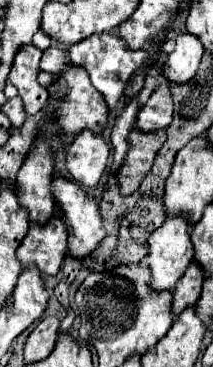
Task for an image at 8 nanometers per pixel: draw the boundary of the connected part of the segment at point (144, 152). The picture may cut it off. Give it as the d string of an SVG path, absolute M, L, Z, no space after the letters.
M133 129L129 133L129 151L115 175L121 195L131 195L139 187L143 177L149 173L157 151L163 147L163 141L165 131L143 133L139 129Z

